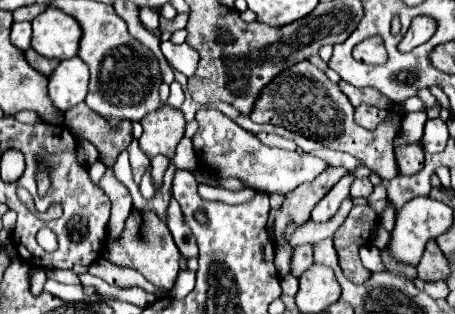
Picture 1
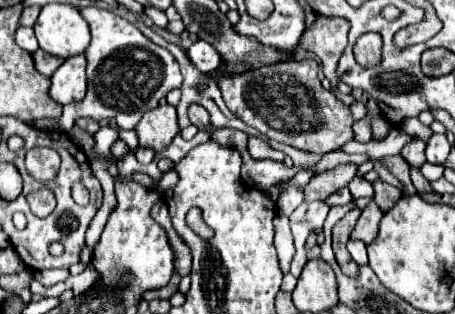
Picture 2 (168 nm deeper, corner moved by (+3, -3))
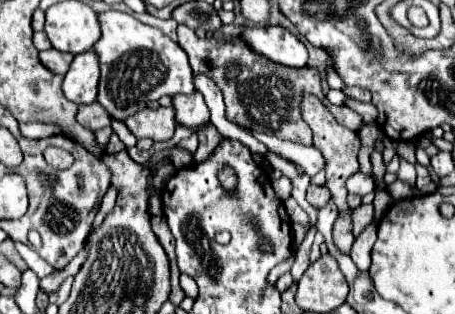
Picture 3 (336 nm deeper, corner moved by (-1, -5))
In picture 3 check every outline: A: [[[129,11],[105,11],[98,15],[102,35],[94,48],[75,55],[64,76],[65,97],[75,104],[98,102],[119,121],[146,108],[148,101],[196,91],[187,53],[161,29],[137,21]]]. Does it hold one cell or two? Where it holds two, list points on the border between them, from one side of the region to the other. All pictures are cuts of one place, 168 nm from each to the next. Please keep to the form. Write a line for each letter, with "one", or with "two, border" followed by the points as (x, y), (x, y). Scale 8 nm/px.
A: two, border (94, 48), (93, 50), (97, 54), (99, 62), (97, 101)

